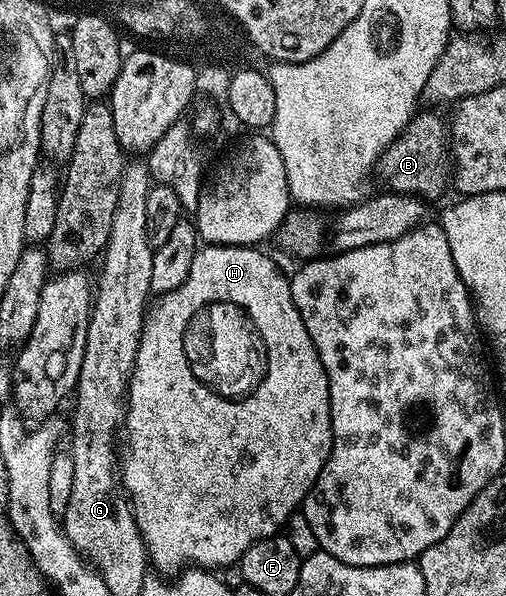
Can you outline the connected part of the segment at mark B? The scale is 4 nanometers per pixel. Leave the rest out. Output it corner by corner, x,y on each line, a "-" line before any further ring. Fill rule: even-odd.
416,112
404,132
399,134
382,153
377,162
377,177
384,181
392,193
407,193
411,197
439,197
453,181
453,165
449,160
449,125
438,117
438,112

